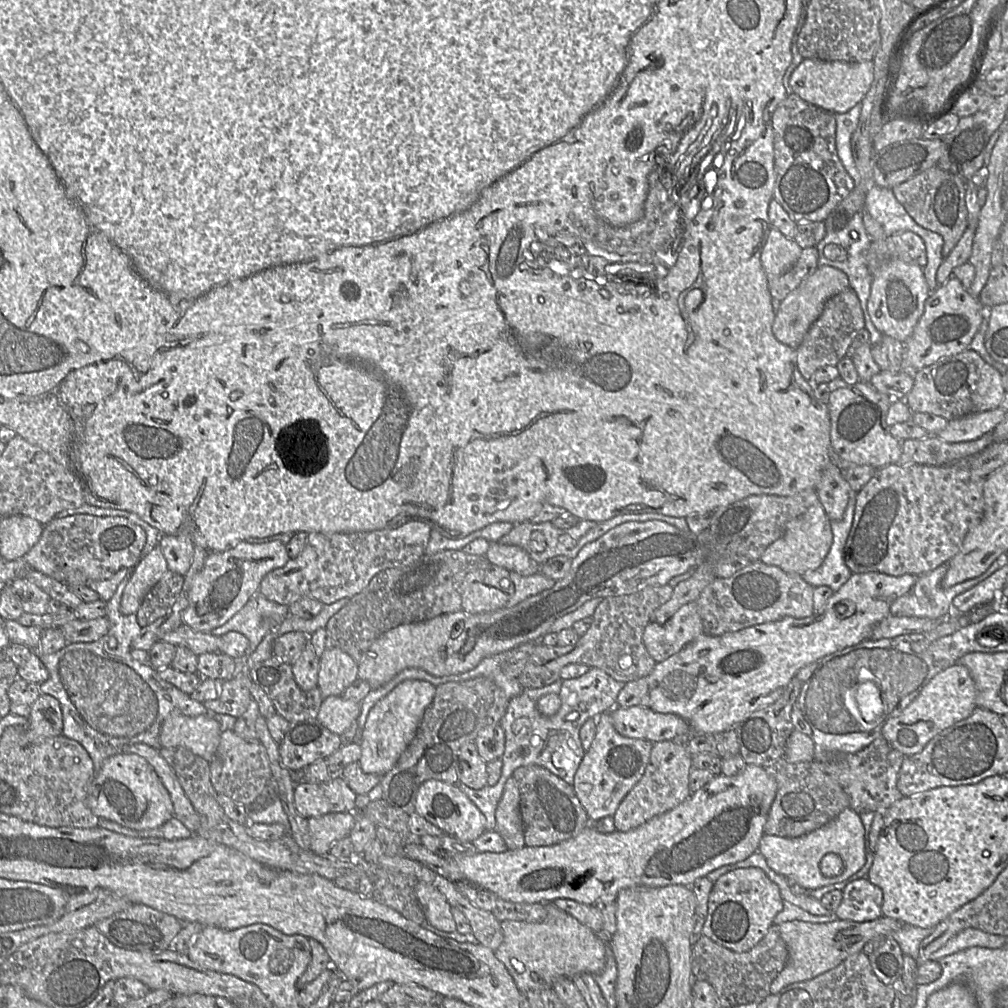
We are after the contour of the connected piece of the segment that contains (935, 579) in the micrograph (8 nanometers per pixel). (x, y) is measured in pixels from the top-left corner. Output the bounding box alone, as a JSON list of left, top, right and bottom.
[890,563,983,618]

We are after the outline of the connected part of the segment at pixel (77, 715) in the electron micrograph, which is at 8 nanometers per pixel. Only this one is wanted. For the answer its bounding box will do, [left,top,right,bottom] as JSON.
[39,570,208,773]

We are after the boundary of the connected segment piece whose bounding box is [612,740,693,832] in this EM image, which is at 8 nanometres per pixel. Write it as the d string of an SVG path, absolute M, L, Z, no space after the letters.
M685 740L653 744L643 776L623 798L612 816L616 831L632 830L683 803L691 794L689 774L692 769L692 755L687 750Z

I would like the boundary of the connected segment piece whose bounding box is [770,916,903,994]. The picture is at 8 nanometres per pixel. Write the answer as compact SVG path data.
M880 916L865 922L835 920L811 923L793 920L778 925L780 935L787 945L789 957L783 970L771 983L770 994L776 994L791 984L808 981L830 971L848 957L860 952L868 941L879 935L891 936L902 924L897 920Z

